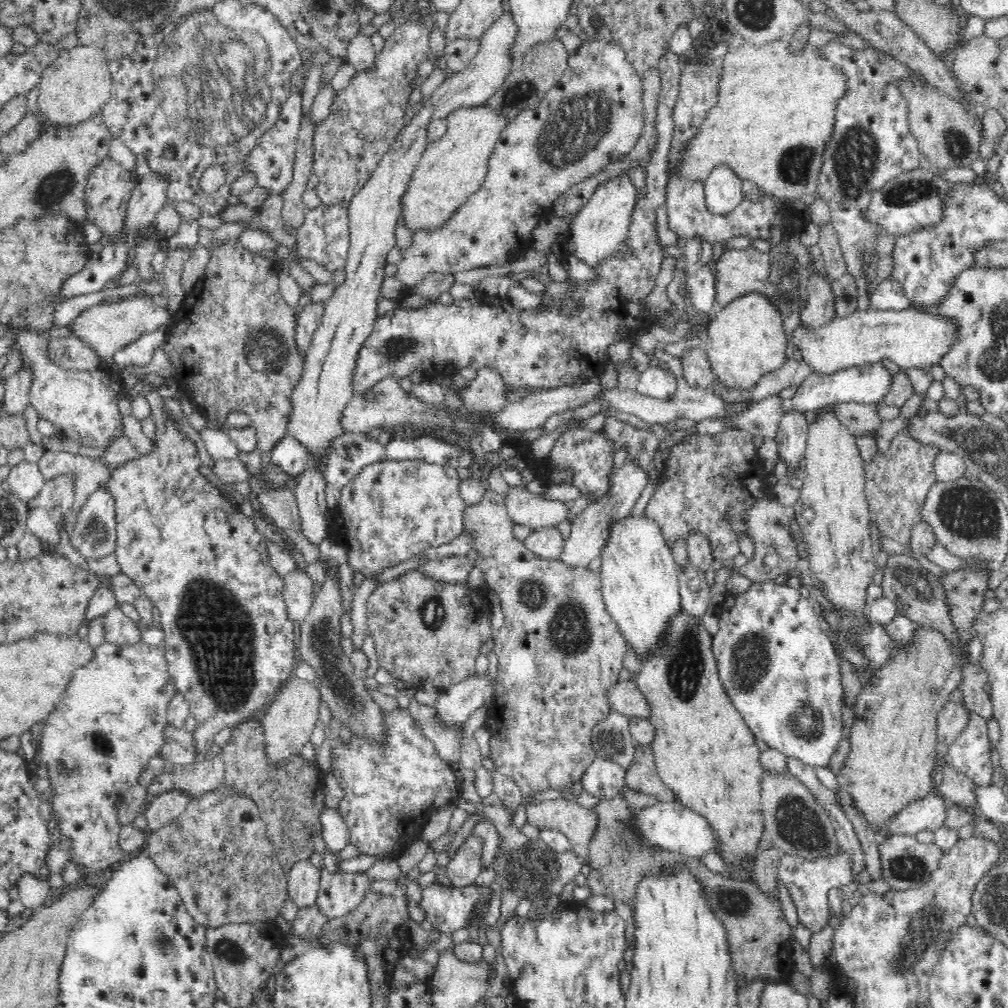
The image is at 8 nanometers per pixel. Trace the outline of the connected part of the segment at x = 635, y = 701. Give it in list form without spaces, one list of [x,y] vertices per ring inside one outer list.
[[[616,681],[605,690],[605,700],[612,710],[627,717],[649,718],[649,706],[636,688],[635,681]]]

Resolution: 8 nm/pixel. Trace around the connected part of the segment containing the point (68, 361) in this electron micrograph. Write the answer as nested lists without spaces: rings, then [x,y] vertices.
[[[66,336],[57,340],[48,338],[47,357],[52,364],[64,370],[88,371],[100,368],[101,359],[78,337]]]

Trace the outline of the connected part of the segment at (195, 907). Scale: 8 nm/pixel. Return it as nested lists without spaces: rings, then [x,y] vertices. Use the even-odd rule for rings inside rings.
[[[220,785],[215,789],[204,791],[201,795],[192,797],[179,817],[176,817],[164,828],[151,832],[151,836],[144,848],[146,855],[154,859],[154,863],[160,868],[160,871],[175,883],[188,913],[196,919],[196,922],[204,925],[204,928],[207,926],[215,927],[229,922],[275,921],[281,914],[284,900],[288,897],[287,874],[281,868],[280,863],[277,862],[274,848],[272,848],[271,842],[267,839],[266,830],[267,826],[262,820],[262,814],[260,814],[258,805],[254,800],[248,797],[244,791],[236,789],[234,785]]]

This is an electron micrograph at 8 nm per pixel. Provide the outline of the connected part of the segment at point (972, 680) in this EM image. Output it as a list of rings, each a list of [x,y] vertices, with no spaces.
[[[968,662],[963,671],[960,691],[963,693],[962,703],[965,707],[970,712],[981,716],[986,722],[990,722],[993,717],[993,706],[989,700],[989,694],[984,690],[987,679],[980,663]]]

